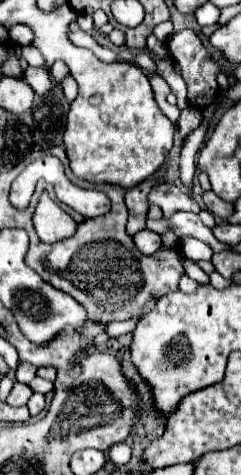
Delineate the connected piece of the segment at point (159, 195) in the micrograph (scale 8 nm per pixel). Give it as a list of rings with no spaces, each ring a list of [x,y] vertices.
[[[161,184],[161,188],[155,188],[155,192],[149,194],[149,202],[157,204],[165,218],[169,218],[177,210],[189,210],[199,214],[199,204],[185,192],[181,192],[175,184]]]

